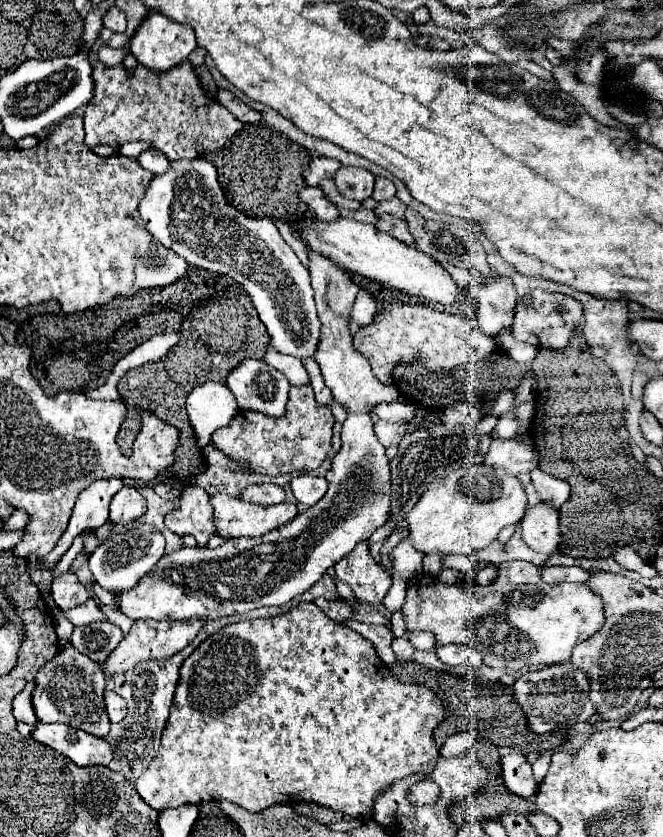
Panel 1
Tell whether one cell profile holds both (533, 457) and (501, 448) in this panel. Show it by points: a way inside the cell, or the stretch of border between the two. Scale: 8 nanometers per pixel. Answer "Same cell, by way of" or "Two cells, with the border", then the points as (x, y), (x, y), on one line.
Same cell, by way of (517, 450)

